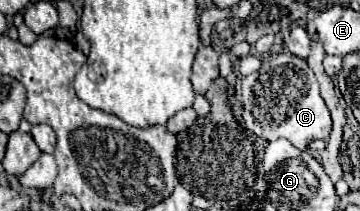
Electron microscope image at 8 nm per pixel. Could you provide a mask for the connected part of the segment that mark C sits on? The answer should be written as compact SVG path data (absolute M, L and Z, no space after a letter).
M289 51L271 55L255 73L243 77L241 93L245 127L265 141L287 139L293 147L305 151L311 141L327 139L331 133L331 115L319 95L319 83L313 71L305 59Z

